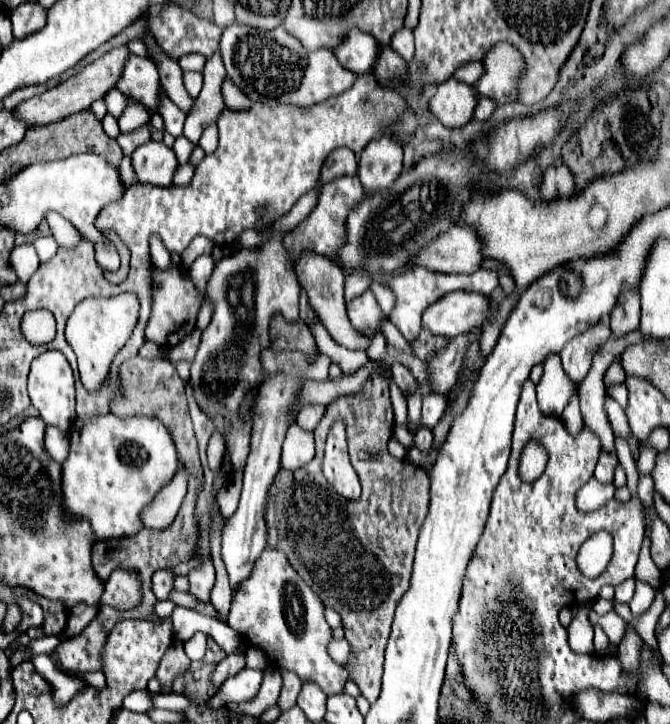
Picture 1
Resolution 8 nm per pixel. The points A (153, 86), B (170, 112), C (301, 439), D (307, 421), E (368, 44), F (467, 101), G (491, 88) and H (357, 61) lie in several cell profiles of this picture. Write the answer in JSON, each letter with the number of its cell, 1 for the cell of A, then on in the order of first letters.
{"A":1,"B":2,"C":3,"D":4,"E":5,"F":6,"G":7,"H":5}

